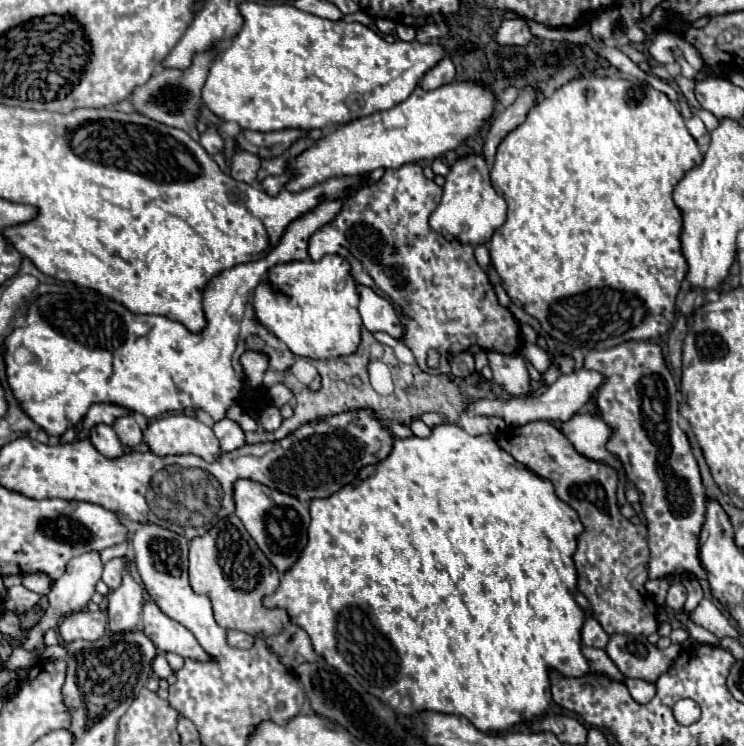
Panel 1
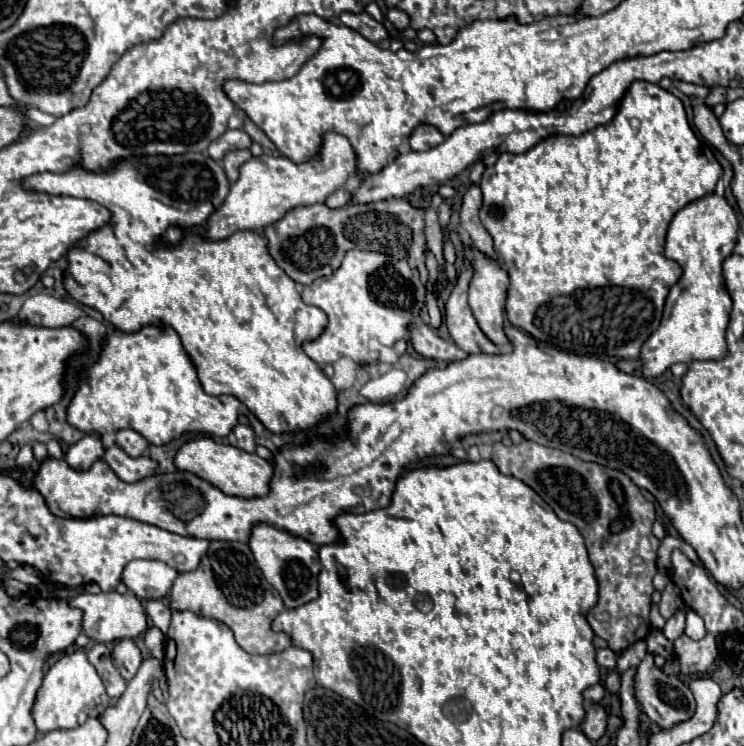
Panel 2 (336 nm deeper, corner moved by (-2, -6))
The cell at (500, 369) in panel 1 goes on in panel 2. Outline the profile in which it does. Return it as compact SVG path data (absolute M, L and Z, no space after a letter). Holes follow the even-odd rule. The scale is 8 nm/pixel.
M465 259L457 285L445 303L445 325L447 325L449 335L455 341L455 345L461 347L465 353L481 351L481 353L493 355L493 353L499 353L499 349L479 329L479 325L467 305L467 289L469 289L471 277L473 277L473 265L471 265L471 261Z

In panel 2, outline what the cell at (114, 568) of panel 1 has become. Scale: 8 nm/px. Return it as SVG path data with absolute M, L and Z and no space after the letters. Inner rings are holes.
M131 561L125 567L123 583L143 599L165 599L179 573L163 561Z

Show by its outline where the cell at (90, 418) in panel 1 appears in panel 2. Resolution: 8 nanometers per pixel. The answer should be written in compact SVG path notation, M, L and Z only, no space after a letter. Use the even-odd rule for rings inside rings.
M85 435L81 441L73 443L69 451L65 453L65 461L75 471L87 471L97 459L101 459L105 453L99 435Z

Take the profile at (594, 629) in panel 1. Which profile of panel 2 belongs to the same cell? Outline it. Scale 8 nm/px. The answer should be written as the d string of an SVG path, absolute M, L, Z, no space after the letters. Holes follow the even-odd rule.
M599 649L599 651L597 651L597 663L599 663L601 667L615 669L615 665L617 665L617 655L615 655L615 651L611 651L611 649Z

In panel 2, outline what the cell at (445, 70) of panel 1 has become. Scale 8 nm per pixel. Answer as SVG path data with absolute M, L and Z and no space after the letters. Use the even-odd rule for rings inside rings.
M419 125L413 131L413 135L409 139L409 145L411 145L413 151L427 151L431 147L441 145L443 141L445 141L445 137L435 127L431 127L431 125Z

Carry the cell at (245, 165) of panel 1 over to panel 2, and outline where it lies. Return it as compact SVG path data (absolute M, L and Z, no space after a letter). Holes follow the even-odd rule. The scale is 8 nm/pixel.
M237 149L237 151L229 151L223 159L223 169L225 169L225 175L229 179L229 183L237 181L237 173L239 173L239 167L251 157L251 151L249 149Z

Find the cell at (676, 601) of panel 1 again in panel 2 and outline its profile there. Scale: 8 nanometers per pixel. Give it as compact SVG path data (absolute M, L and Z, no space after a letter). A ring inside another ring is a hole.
M677 611L671 619L667 619L665 627L663 627L663 635L669 639L669 641L675 641L677 637L681 637L685 631L685 613L683 611Z

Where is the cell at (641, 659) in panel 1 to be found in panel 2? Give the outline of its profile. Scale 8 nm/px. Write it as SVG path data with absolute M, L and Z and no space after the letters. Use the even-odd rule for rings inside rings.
M645 657L639 663L637 677L635 677L635 693L637 693L643 713L653 723L657 723L661 729L671 729L671 727L691 719L691 715L695 713L695 697L693 697L691 689L679 677L669 677L659 667L655 667L653 657Z

